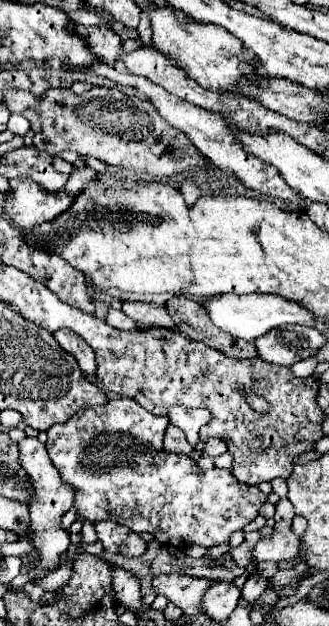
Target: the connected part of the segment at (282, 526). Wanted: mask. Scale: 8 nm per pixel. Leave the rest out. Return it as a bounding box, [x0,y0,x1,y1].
[254,499,300,563]

